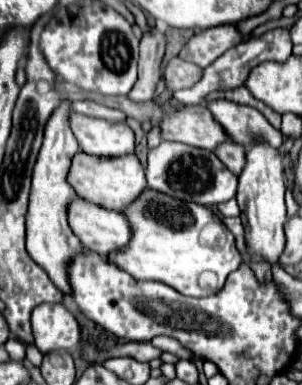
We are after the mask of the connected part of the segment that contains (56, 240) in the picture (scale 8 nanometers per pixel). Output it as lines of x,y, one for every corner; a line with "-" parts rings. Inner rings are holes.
63,102
51,114
51,118
45,126
43,146
39,150
35,170
33,170
33,186
31,186
29,212
27,212
27,252
39,266
43,266
43,270
49,274
49,278
65,294
69,294
67,266
69,266
71,258
83,250
79,238
73,234
73,230
67,222
67,208
69,208
69,202
75,198
75,190
73,190
73,186
69,186
67,174
69,174
73,154
79,152
77,140
71,134
69,124
67,124
69,112
71,112
71,102

